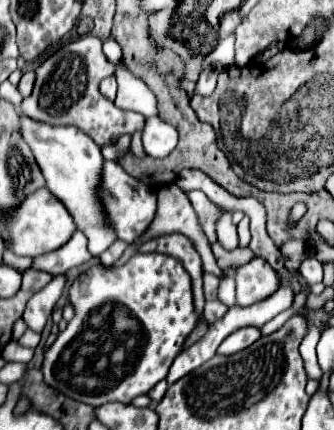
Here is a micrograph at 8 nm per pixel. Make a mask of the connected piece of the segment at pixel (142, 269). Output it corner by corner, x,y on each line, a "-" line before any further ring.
135,253
117,269
103,265
91,267
71,285
69,295
77,313
67,329
59,333
55,343
45,349
41,371
49,387
93,407
109,401
131,403
133,397
153,389
165,379
173,359
181,353
189,331
193,331
197,323
189,273
177,259
161,253

